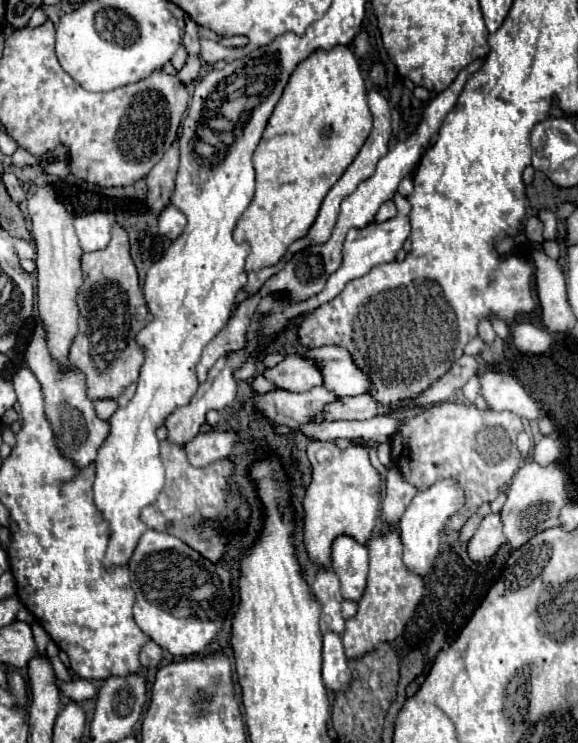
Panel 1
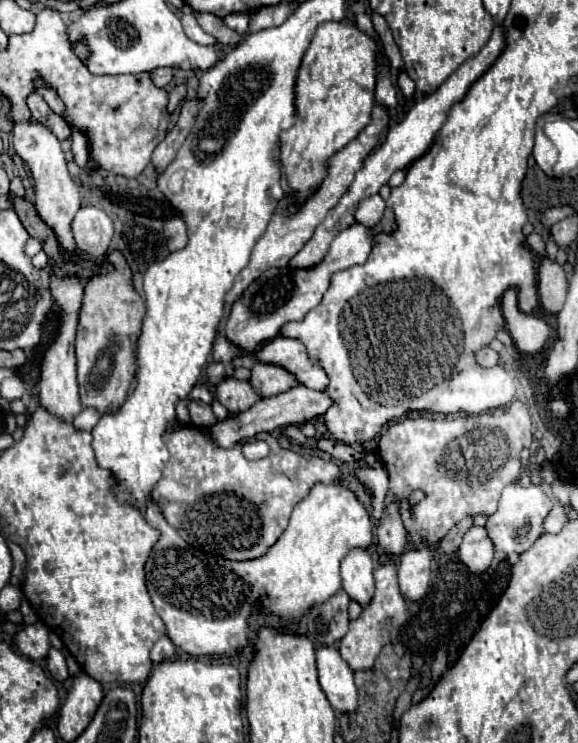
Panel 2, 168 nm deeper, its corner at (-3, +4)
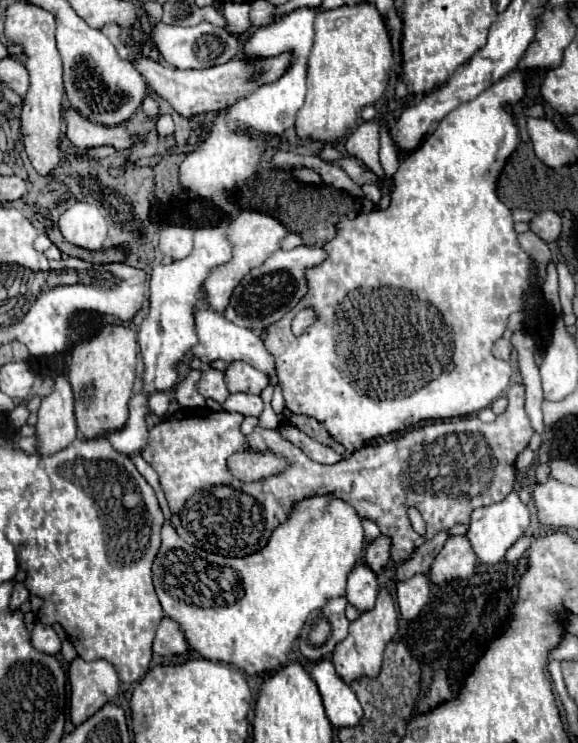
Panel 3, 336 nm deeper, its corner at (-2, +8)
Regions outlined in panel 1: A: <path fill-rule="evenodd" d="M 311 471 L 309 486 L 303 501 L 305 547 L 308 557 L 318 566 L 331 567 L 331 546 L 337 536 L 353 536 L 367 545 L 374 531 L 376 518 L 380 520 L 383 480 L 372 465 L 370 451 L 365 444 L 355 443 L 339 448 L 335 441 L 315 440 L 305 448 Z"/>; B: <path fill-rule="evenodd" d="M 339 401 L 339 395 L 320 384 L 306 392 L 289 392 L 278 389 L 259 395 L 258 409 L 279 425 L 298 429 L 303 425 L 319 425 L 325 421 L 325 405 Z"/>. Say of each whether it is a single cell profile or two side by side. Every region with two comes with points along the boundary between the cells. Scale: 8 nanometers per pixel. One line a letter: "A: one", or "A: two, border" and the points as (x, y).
A: one
B: one

